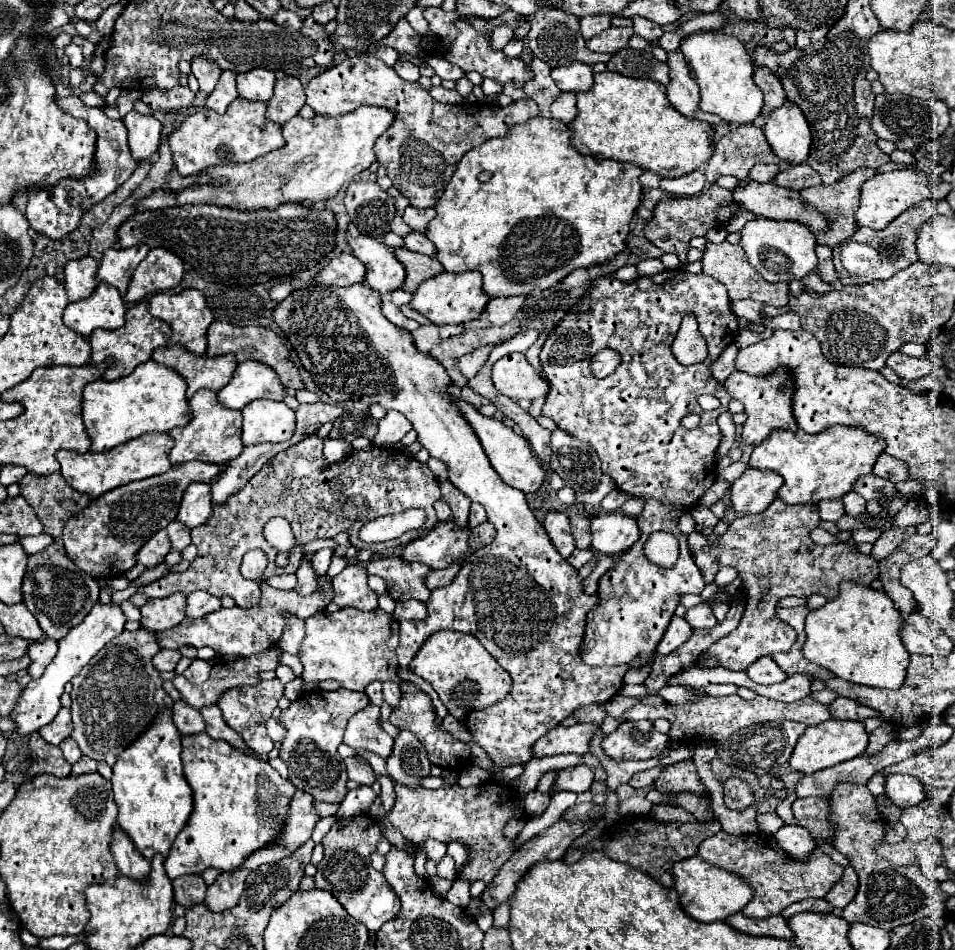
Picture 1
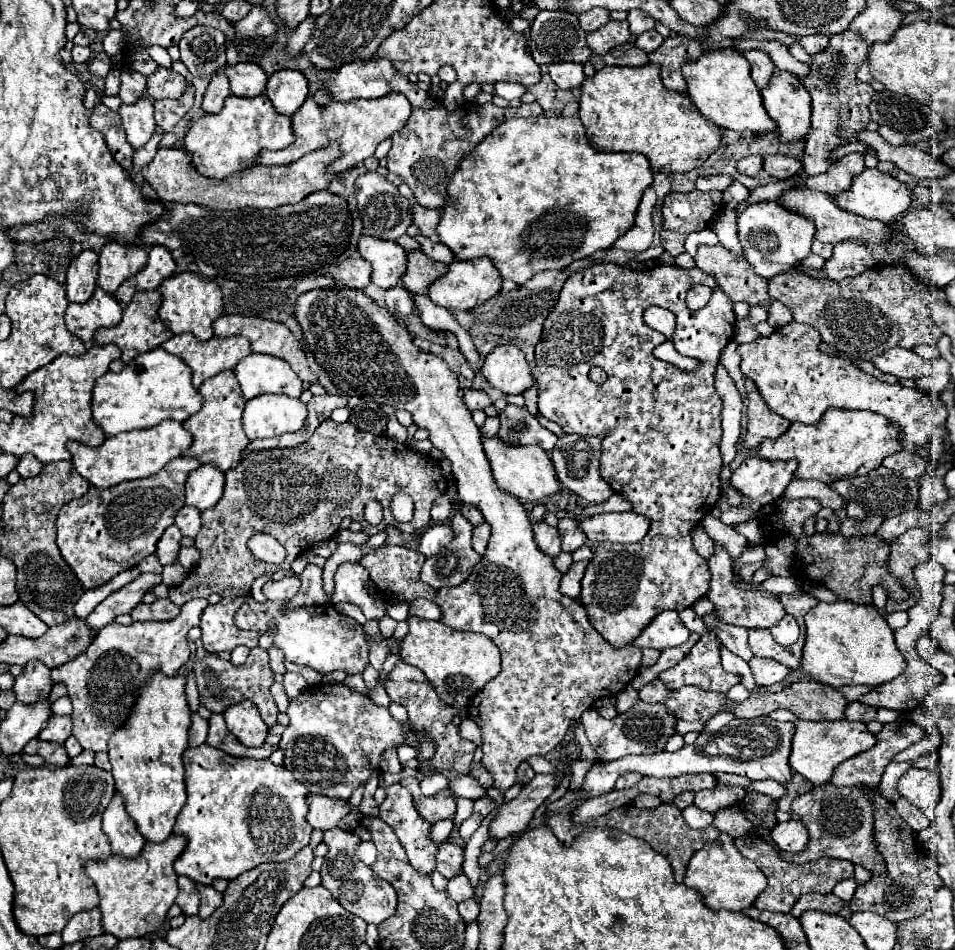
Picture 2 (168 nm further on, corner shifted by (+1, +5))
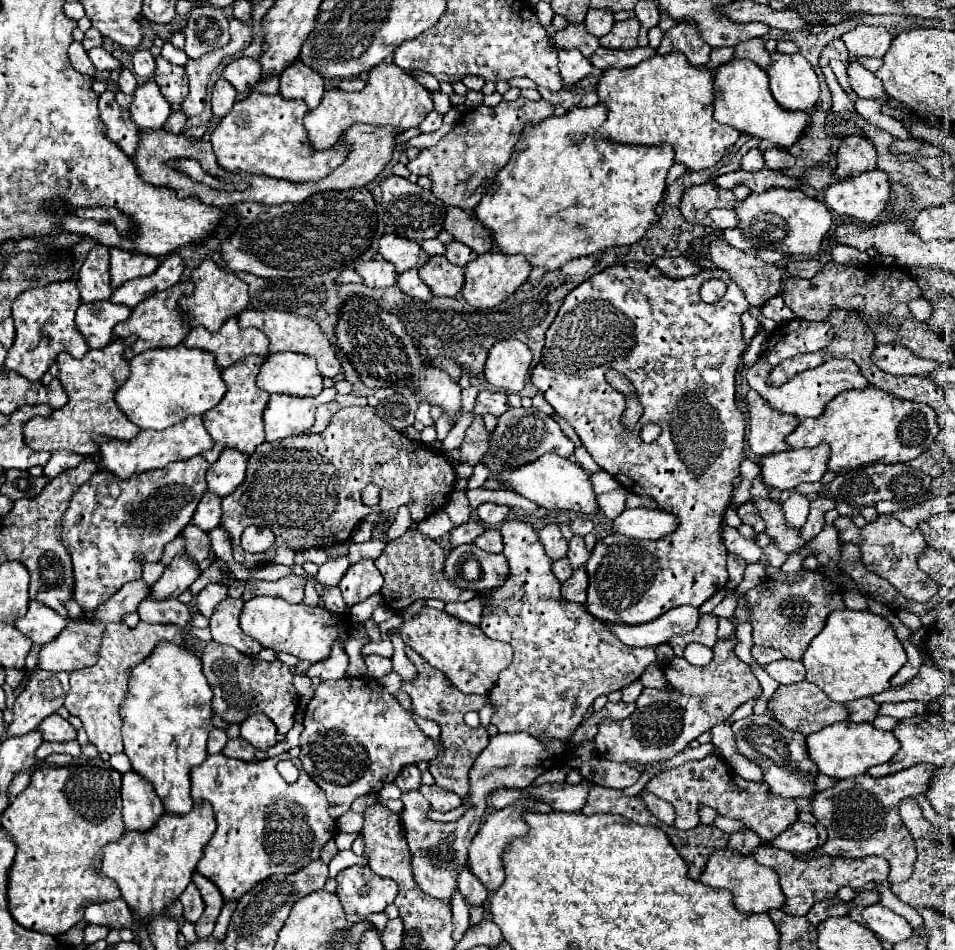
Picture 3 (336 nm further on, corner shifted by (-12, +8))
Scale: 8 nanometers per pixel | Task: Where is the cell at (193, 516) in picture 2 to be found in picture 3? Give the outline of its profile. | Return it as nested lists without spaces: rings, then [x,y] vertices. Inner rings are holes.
[[[206,492],[192,516],[192,524],[208,532],[220,524],[220,516],[222,516],[220,498],[214,492]]]

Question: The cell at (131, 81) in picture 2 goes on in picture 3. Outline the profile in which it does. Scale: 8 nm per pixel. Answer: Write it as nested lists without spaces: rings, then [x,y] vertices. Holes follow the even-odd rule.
[[[136,50],[132,55],[133,70],[146,78],[146,80],[152,80],[154,78],[154,72],[156,72],[156,62],[154,62],[154,56],[148,52],[148,50]]]

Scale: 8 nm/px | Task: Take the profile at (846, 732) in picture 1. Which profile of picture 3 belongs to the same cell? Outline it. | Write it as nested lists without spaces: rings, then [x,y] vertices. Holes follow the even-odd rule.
[[[838,722],[830,724],[812,736],[806,736],[808,756],[818,766],[818,770],[832,778],[854,778],[864,774],[870,766],[882,764],[890,760],[898,752],[898,740],[892,732],[876,730],[872,724],[854,724],[854,722]]]

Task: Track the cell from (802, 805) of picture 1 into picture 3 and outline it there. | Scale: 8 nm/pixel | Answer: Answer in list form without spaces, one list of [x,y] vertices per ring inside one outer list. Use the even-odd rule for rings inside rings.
[[[918,764],[914,768],[906,768],[898,774],[890,774],[884,778],[872,778],[868,774],[862,774],[856,776],[854,780],[838,780],[832,788],[818,792],[812,798],[812,814],[828,830],[828,840],[814,852],[798,854],[798,858],[808,860],[810,856],[820,856],[820,854],[846,856],[846,858],[882,856],[890,862],[890,874],[888,874],[890,884],[908,880],[912,876],[916,860],[916,846],[910,832],[900,820],[898,804],[902,798],[924,794],[934,770],[936,768],[930,764]]]

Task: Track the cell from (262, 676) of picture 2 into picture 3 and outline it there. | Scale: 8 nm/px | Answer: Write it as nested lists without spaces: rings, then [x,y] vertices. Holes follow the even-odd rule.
[[[214,640],[208,642],[202,650],[201,661],[202,672],[214,692],[212,708],[218,716],[222,716],[222,720],[240,724],[246,720],[246,716],[264,712],[276,724],[280,734],[286,734],[292,728],[294,712],[298,706],[298,692],[292,686],[292,674],[284,662],[266,662],[254,656],[244,656],[236,648],[216,644]]]

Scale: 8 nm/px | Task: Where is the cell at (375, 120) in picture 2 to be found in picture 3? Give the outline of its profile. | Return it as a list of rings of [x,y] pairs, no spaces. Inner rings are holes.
[[[382,62],[370,70],[368,82],[362,92],[348,94],[338,88],[324,92],[320,106],[306,114],[304,124],[312,142],[312,150],[328,150],[338,142],[346,128],[350,128],[356,122],[408,130],[420,126],[430,110],[434,110],[430,92],[422,84],[418,84],[406,70],[398,68],[396,64]]]

